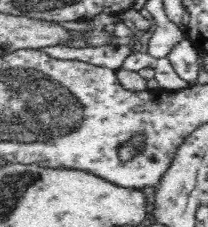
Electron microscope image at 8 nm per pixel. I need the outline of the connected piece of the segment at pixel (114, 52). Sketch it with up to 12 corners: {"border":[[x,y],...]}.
{"border":[[47,46],[54,59],[121,68],[135,46]]}

